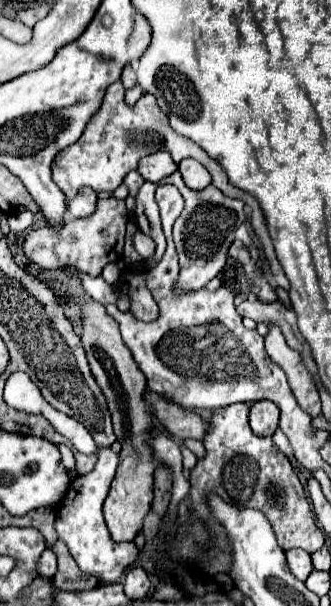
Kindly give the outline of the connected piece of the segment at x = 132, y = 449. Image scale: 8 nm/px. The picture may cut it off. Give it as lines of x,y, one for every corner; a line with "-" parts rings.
65,279
69,293
79,297
81,309
83,309
83,347
93,371
93,377
97,379
99,387
105,393
111,421
113,421
113,431
117,441
121,443
121,453
119,453
119,467
117,475
113,479
111,491
105,499
103,505
103,515
107,521
107,527
111,531
111,537
115,541
133,541
137,531
143,525
143,517
151,509
153,501
153,449
149,447
149,427
151,427
151,413
147,413
145,405
145,389
147,389
147,379
137,367
135,359
131,357
131,351
123,343
119,335
119,325
115,319
111,319
105,311
103,305
97,301
89,299
83,291
83,287
75,279

